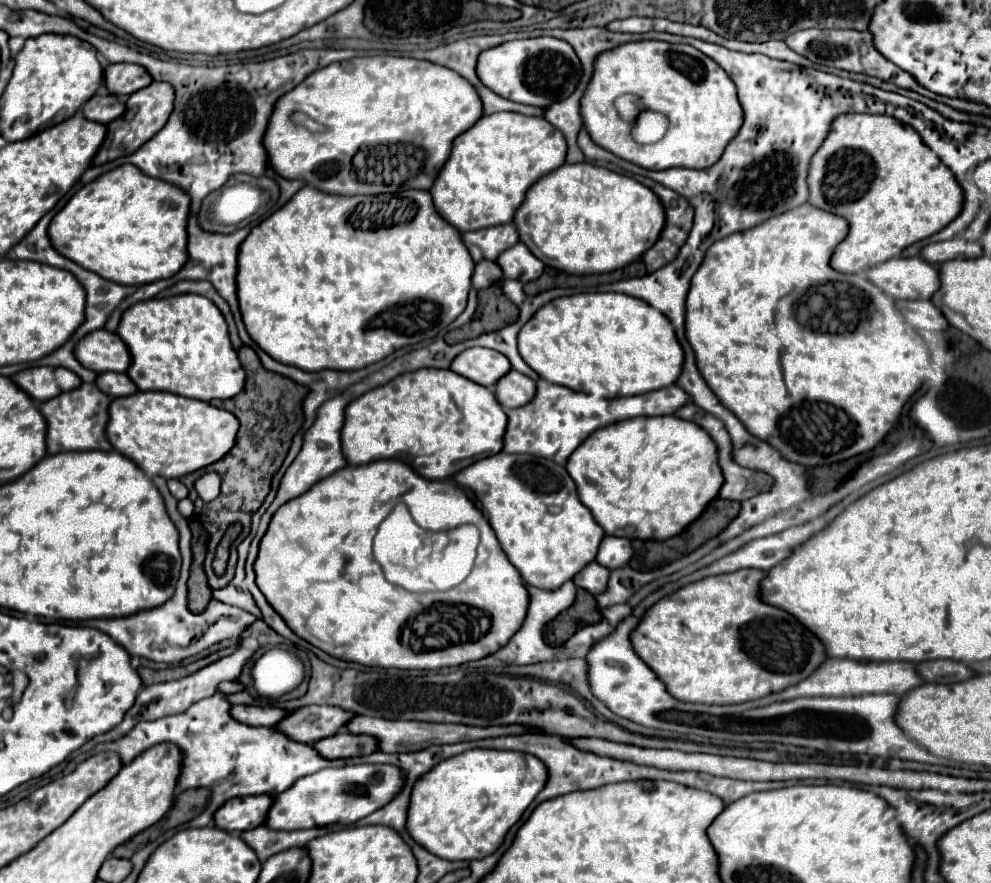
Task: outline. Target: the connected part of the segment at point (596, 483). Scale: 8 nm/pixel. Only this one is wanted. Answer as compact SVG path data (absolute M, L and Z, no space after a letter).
M675 415L635 417L597 429L571 453L565 467L577 485L579 499L591 509L595 521L607 535L643 541L665 541L685 531L703 515L723 485L723 473L711 435L705 429L699 429L699 425Z

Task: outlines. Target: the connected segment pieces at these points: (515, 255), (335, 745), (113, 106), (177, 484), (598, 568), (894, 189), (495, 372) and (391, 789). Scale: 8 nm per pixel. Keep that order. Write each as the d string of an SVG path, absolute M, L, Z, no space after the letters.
M523 243L503 251L499 255L497 263L501 265L505 279L515 279L521 283L529 283L529 281L539 279L539 275L543 273L543 267L545 267L535 255L529 253L527 245L523 245Z
M341 731L333 737L327 737L319 743L313 743L313 747L325 757L325 759L339 759L339 757L357 757L357 755L371 755L379 749L379 741L371 735L355 735Z
M95 95L83 105L83 115L97 123L111 123L125 113L125 99L117 95Z
M169 479L169 481L167 481L167 485L169 485L171 495L173 495L177 501L181 501L181 499L185 499L185 497L189 495L187 487L185 487L185 485L183 485L179 479Z
M595 561L589 563L579 575L573 577L573 583L589 591L591 595L603 593L603 589L607 589L607 581L609 581L609 571L603 565L597 565Z
M839 115L831 133L811 159L807 183L811 205L849 221L849 235L841 241L841 245L837 245L831 259L831 267L839 273L865 273L879 263L899 257L905 247L947 227L963 207L963 189L955 175L923 143L911 125L905 125L889 115Z
M471 347L455 357L451 369L479 385L493 387L505 373L511 371L511 363L499 351Z
M347 765L337 769L321 769L301 777L293 787L275 797L265 825L271 829L311 829L331 823L351 825L369 813L385 807L405 785L405 773L395 765Z

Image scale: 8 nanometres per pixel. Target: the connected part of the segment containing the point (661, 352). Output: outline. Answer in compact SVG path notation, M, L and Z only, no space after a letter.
M579 293L549 301L519 331L519 353L539 377L607 399L649 393L651 389L673 385L683 371L685 359L671 321L645 301L623 293Z

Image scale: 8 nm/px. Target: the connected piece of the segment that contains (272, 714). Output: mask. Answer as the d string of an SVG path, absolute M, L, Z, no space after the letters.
M235 705L231 709L233 717L239 717L241 723L247 725L263 725L263 727L275 727L279 725L279 721L283 721L283 717L291 713L287 709L279 709L279 707L247 707L247 705Z

